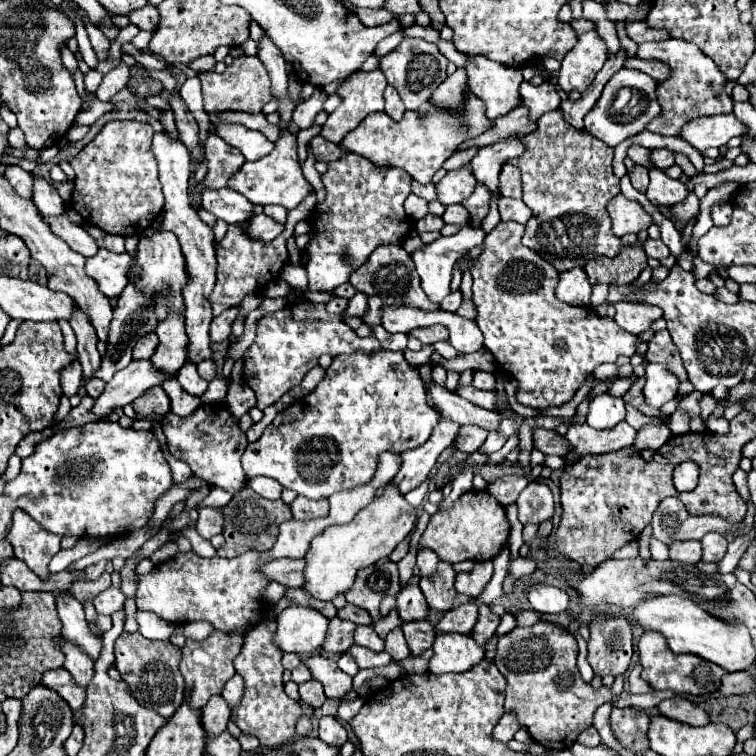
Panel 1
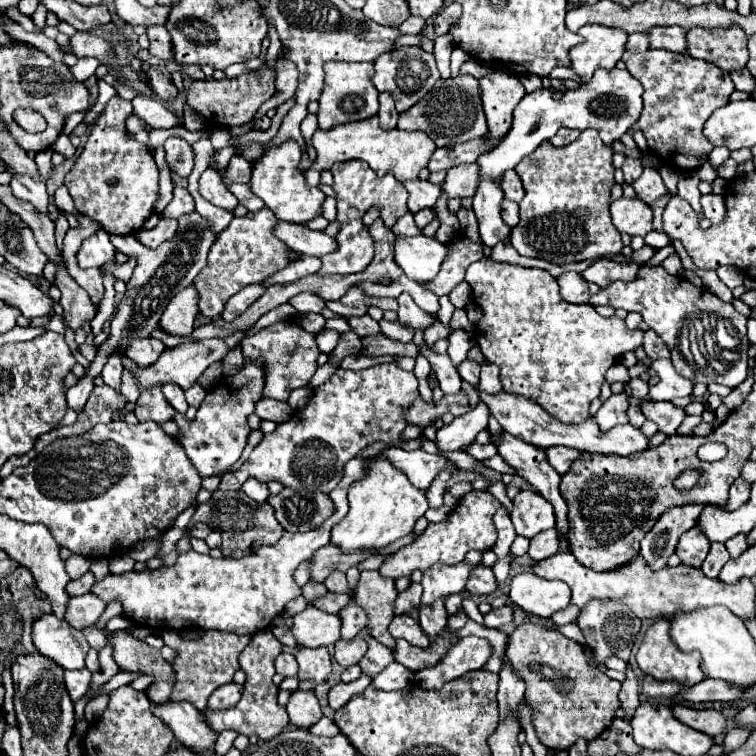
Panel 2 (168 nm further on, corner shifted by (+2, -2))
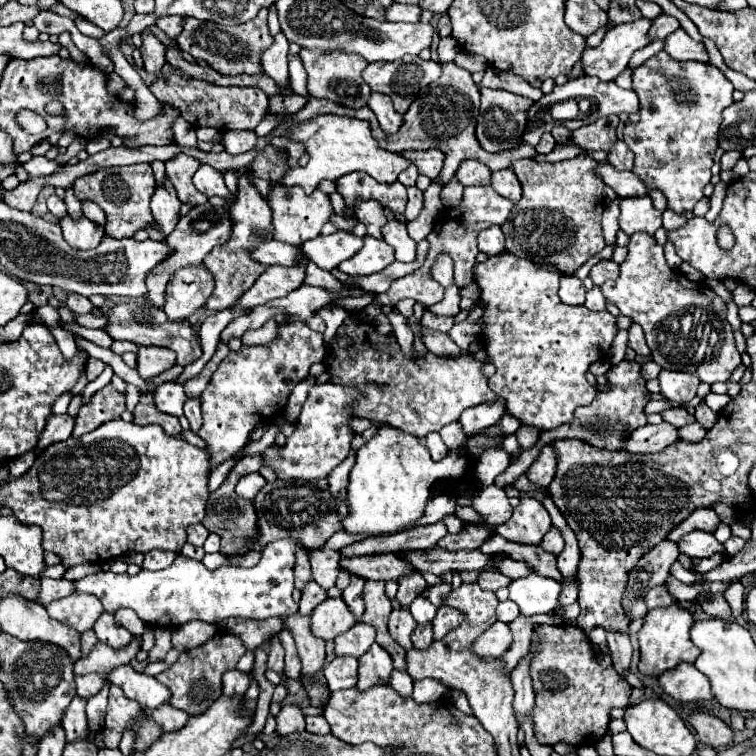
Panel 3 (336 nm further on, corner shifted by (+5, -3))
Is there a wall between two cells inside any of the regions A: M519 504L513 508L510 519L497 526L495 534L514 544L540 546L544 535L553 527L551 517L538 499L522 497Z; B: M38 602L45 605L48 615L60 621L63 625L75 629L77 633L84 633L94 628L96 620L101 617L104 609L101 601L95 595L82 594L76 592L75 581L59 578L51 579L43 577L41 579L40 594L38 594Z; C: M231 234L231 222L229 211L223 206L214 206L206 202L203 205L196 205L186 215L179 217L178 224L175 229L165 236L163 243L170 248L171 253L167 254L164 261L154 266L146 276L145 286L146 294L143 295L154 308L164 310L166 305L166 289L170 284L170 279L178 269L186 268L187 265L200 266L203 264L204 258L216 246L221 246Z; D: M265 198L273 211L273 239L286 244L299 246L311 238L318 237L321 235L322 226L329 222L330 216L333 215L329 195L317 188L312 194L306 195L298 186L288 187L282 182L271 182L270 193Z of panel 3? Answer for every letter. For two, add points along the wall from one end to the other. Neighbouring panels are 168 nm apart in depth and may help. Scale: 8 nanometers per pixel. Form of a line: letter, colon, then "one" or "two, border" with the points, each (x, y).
A: one
B: two, border (75, 592), (51, 600), (45, 605)
C: one
D: one

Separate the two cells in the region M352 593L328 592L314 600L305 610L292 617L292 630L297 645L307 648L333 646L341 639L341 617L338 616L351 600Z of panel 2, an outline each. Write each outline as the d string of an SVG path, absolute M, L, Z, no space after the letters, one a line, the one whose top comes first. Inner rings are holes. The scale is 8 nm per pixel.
M327 591L325 596L321 596L321 599L314 600L314 602L310 603L310 606L315 606L319 610L324 610L324 612L339 614L341 608L344 608L348 604L351 597L351 592L335 594Z
M310 604L292 617L292 630L297 645L307 648L333 646L341 639L341 617L324 612Z

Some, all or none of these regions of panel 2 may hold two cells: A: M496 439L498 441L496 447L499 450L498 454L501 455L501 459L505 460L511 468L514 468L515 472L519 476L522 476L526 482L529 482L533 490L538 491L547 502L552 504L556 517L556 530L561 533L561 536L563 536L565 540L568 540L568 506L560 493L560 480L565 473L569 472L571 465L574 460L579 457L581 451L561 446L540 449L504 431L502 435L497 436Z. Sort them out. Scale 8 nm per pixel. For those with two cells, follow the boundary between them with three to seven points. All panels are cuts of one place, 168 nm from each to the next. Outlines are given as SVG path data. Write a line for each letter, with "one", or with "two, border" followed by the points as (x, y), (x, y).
A: two, border (545, 449), (544, 452), (548, 463), (561, 476)

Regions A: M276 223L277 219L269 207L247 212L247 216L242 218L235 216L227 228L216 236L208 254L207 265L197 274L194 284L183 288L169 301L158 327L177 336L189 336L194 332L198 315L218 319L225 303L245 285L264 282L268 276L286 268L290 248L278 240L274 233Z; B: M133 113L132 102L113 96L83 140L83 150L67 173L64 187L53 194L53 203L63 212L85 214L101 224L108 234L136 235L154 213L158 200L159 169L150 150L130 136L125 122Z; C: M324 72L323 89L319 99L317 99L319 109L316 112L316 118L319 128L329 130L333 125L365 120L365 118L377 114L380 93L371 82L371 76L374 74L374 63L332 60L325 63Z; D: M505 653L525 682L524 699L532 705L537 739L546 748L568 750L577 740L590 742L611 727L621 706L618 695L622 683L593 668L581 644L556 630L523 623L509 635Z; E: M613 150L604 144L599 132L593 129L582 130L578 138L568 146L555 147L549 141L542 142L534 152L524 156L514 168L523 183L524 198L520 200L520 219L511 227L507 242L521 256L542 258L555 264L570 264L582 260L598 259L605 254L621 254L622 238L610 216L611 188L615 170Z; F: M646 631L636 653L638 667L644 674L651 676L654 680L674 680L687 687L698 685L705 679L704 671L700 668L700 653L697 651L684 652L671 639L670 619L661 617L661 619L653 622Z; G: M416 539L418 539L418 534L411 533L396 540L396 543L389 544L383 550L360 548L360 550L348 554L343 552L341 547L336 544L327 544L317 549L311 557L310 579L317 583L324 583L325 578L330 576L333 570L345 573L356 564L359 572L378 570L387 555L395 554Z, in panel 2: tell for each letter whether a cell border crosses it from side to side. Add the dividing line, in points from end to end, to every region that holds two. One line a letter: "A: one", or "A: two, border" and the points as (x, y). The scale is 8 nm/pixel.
A: two, border (194, 284), (198, 292), (197, 304), (200, 314)
B: two, border (64, 187), (68, 189), (74, 207), (80, 212)
C: one
D: one
E: one
F: one
G: two, border (385, 556), (382, 554), (369, 555), (357, 565)

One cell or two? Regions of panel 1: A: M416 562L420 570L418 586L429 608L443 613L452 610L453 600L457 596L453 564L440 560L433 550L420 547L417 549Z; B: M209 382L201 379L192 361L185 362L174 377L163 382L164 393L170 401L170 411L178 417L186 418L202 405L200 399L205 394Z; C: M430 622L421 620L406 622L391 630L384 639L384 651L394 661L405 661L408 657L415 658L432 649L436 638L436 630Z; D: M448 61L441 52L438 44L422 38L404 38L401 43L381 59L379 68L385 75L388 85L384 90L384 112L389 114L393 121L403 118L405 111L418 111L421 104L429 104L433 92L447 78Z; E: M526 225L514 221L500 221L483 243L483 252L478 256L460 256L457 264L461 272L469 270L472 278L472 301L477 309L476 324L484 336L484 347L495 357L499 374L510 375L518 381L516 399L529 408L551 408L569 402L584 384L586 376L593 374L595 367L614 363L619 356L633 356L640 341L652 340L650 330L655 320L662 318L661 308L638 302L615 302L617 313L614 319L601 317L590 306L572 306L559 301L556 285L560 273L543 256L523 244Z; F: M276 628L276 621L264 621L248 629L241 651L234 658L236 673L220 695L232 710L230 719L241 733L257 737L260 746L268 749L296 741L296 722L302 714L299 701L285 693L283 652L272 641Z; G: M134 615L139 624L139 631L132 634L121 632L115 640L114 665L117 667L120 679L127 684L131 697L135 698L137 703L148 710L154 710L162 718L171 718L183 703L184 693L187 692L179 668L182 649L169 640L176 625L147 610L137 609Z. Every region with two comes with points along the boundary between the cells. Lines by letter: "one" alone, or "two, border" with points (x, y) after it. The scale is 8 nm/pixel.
A: two, border (440, 560), (437, 563), (437, 569), (431, 575), (420, 577)
B: two, border (176, 376), (178, 383), (186, 391), (199, 397)
C: two, border (402, 626), (402, 633), (410, 656)
D: two, border (388, 85), (390, 84), (396, 89), (406, 110)
E: two, border (614, 319), (620, 327), (632, 333), (637, 334), (650, 330)
F: two, border (236, 672), (243, 680), (243, 694), (238, 704), (232, 710)
G: two, border (139, 631), (149, 639), (168, 639)

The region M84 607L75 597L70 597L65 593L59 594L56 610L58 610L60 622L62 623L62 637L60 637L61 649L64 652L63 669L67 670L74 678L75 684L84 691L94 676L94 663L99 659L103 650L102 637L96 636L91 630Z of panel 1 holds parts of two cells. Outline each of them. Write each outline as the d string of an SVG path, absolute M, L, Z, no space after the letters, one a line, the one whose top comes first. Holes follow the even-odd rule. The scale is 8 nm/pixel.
M59 594L56 610L62 623L62 637L75 643L95 663L103 650L102 637L93 633L83 609L83 605L75 597Z
M60 637L61 649L64 652L63 669L67 670L74 678L75 684L84 691L94 676L94 662L81 651L75 643L68 642L64 637Z

